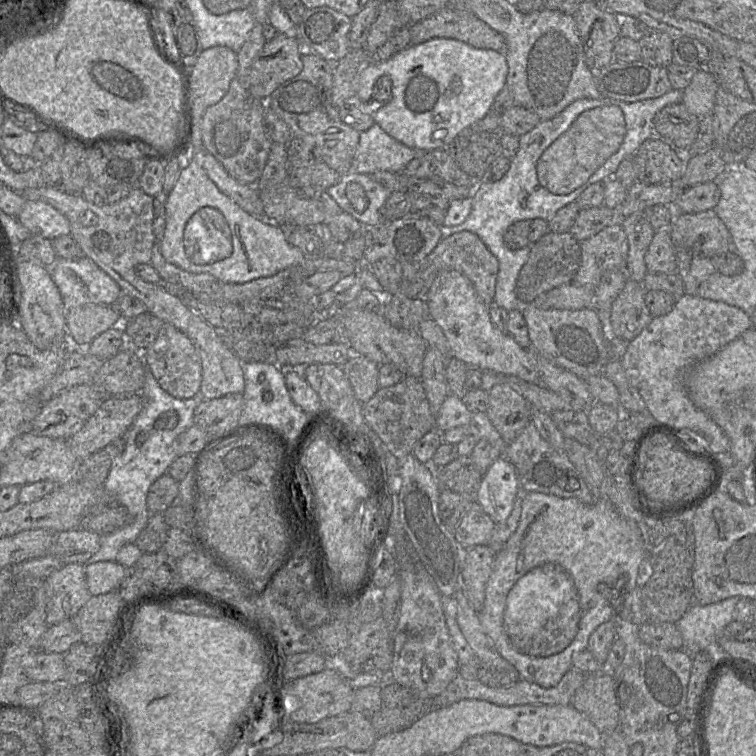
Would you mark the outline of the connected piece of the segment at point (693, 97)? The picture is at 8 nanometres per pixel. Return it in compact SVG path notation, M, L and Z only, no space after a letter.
M705 68L697 69L688 86L682 90L682 103L698 118L710 115L718 87L719 83L711 72Z

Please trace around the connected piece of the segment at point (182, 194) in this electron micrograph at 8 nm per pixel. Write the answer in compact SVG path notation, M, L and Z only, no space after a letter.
M195 158L180 171L165 203L165 230L160 251L166 261L192 273L208 273L218 281L243 284L299 266L308 275L322 270L355 274L361 264L352 259L306 257L286 240L285 229L245 212L223 194Z

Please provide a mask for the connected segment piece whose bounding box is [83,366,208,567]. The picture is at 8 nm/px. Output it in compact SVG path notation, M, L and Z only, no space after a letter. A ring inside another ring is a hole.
M145 366L145 381L144 381L144 385L141 389L141 395L143 397L144 400L144 406L142 408L142 410L140 411L140 413L137 415L137 417L135 418L132 426L127 430L127 432L125 433L125 448L123 450L123 452L118 455L112 462L109 474L107 476L107 479L104 483L104 489L105 491L116 501L116 503L118 503L121 506L124 506L125 508L127 508L127 510L129 511L129 513L132 515L133 520L130 524L112 532L112 533L108 533L108 534L104 534L104 535L100 535L100 548L97 551L97 553L95 553L92 557L90 557L84 564L84 567L88 567L89 565L92 565L94 563L97 562L102 562L102 561L115 561L116 559L116 555L118 554L119 550L121 549L121 547L123 547L126 544L130 544L130 543L135 543L138 535L140 534L140 532L146 527L146 525L149 522L150 519L150 511L148 510L147 507L147 494L149 491L149 488L151 487L151 485L158 479L160 478L162 475L166 474L168 471L169 466L171 465L171 463L176 459L177 455L173 449L173 442L175 441L175 439L184 431L186 431L188 428L190 428L192 425L194 425L194 410L195 408L201 403L202 400L208 400L208 399L203 399L200 396L200 390L199 393L197 395L195 395L192 398L189 399L178 399L175 398L173 396L171 396L169 393L167 393L165 390L163 390L161 388L161 386L159 385L159 383L157 382L157 380L155 379L155 377L153 376L151 370L149 368L147 368ZM167 411L175 411L178 415L178 422L176 424L176 426L173 429L167 430L167 429L162 429L162 430L157 430L155 429L155 422L158 419L158 417L162 414L165 413Z

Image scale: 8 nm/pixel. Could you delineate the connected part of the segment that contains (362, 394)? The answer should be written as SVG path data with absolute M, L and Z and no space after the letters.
M352 354L343 368L357 399L362 403L369 401L379 389L379 364L365 356Z

